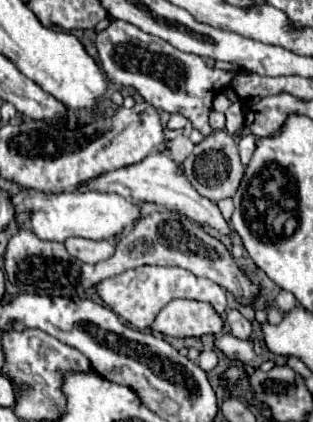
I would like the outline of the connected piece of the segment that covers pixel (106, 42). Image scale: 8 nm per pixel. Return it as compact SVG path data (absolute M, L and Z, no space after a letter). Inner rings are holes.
M114 19L108 29L98 33L96 49L104 71L116 85L134 87L156 109L184 115L192 121L194 129L202 131L206 137L212 133L208 125L212 99L230 85L236 73L208 67L202 57L178 51L160 37L142 33L142 29L138 29L136 25L118 19Z

